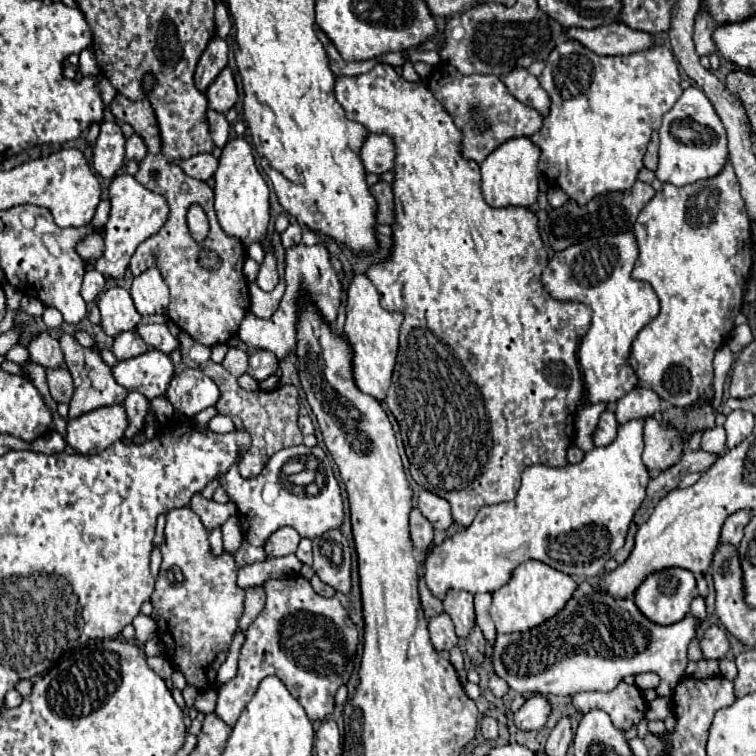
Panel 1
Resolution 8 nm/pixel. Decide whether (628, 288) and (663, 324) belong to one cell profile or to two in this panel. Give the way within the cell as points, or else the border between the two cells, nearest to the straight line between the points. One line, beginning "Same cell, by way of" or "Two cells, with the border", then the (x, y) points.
Two cells, with the border (633, 270), (631, 276), (634, 279), (649, 283), (654, 288), (656, 295), (658, 295), (661, 305), (660, 314), (641, 330)

